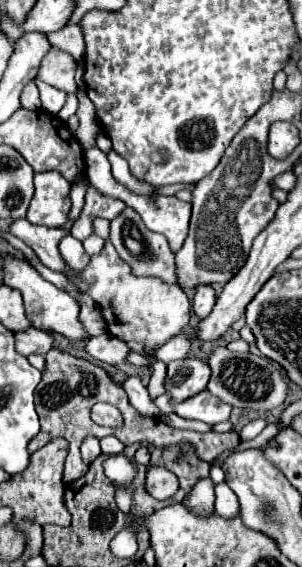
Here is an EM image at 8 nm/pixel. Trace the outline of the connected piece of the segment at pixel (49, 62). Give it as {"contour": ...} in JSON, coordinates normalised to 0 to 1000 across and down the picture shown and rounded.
{"contour":[[[172,85],[146,102],[139,102],[139,113],[126,120],[126,131],[119,138],[179,152],[179,155],[199,155],[225,166],[245,166],[252,162],[252,145],[245,145],[245,127],[252,127],[252,109],[232,95],[219,92],[199,92],[185,85]]]}

